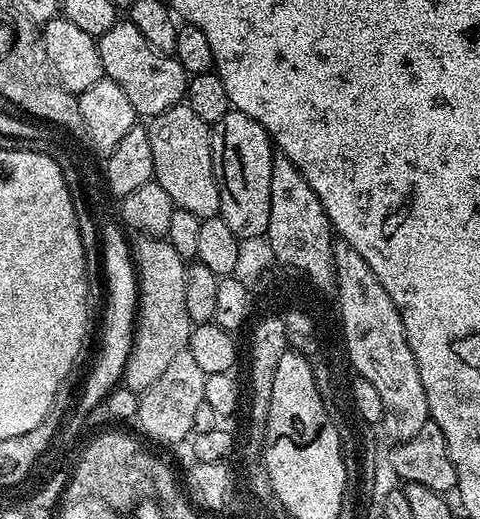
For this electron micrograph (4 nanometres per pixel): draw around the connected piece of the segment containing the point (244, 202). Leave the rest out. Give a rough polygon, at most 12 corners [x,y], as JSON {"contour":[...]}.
{"contour":[[241,109],[212,130],[220,218],[241,239],[270,223],[274,146]]}

